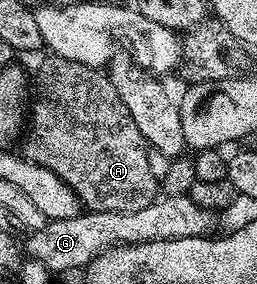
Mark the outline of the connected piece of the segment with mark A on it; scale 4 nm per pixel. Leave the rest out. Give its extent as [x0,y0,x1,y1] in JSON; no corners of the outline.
[23,58,158,212]

